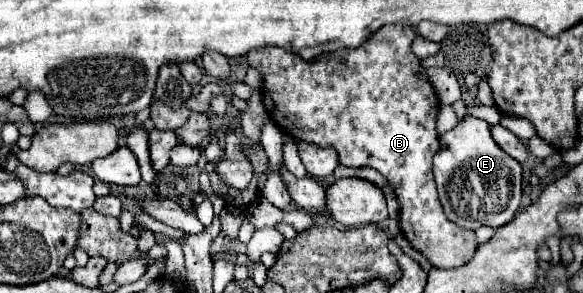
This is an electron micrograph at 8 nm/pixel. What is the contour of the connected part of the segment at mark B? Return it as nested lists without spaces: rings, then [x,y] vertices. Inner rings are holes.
[[[384,25],[380,27],[374,35],[370,35],[366,39],[366,43],[362,43],[360,47],[354,47],[354,49],[338,49],[338,51],[332,51],[332,53],[322,53],[318,55],[316,59],[312,61],[306,61],[302,59],[300,55],[296,53],[290,53],[286,49],[280,49],[280,47],[272,47],[272,45],[266,45],[266,47],[260,47],[260,49],[254,49],[248,53],[248,63],[250,67],[256,67],[262,75],[264,75],[264,85],[262,85],[262,99],[264,99],[264,107],[268,109],[270,117],[274,119],[274,123],[286,131],[288,135],[292,135],[294,139],[304,139],[308,143],[314,143],[314,145],[320,145],[320,147],[332,147],[336,149],[338,153],[338,159],[342,165],[346,167],[372,167],[376,171],[380,171],[388,181],[390,185],[394,187],[394,193],[398,195],[398,201],[400,201],[400,227],[402,227],[402,235],[410,241],[410,245],[420,251],[434,267],[442,267],[442,269],[450,269],[450,267],[458,267],[458,265],[464,265],[476,251],[478,243],[476,243],[476,237],[474,237],[474,231],[468,231],[468,229],[462,229],[458,227],[456,223],[450,223],[442,211],[442,205],[438,201],[438,195],[436,195],[436,183],[434,183],[434,177],[432,177],[432,155],[438,151],[438,135],[436,135],[436,115],[438,115],[438,99],[434,95],[434,89],[432,85],[426,81],[426,79],[420,79],[418,77],[418,69],[420,69],[420,59],[410,51],[410,43],[412,39],[416,37],[414,29],[412,27],[406,27],[406,25]]]

